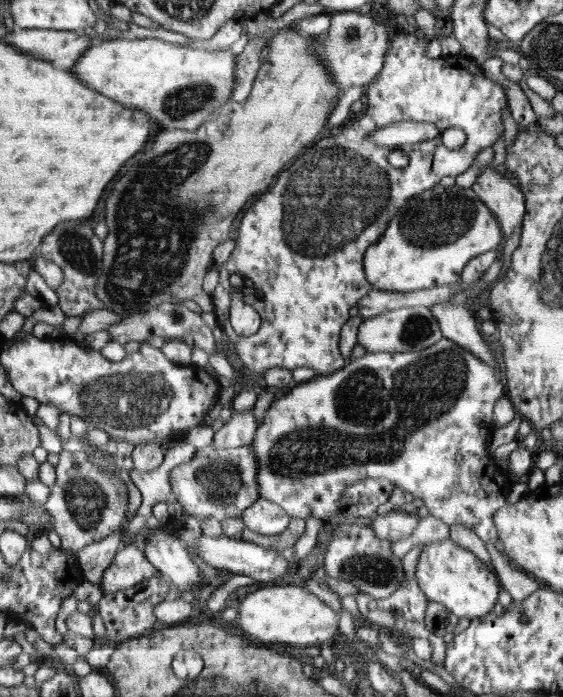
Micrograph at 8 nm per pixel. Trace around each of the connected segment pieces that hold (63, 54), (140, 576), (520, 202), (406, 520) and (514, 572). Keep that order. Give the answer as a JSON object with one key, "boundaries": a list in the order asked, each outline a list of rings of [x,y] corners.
{"boundaries":[[[[38,28],[15,29],[6,33],[4,40],[26,56],[50,60],[58,68],[72,68],[90,46],[84,33]]],[[[129,545],[120,548],[115,561],[104,571],[101,590],[103,594],[123,591],[158,574],[161,572],[146,559],[143,550]]],[[[485,168],[471,186],[474,192],[490,209],[494,216],[501,222],[502,229],[506,232],[506,238],[516,232],[516,228],[524,221],[525,194],[519,186],[512,184],[504,172],[498,172],[497,168]]],[[[395,509],[386,515],[374,516],[371,526],[382,540],[396,542],[408,538],[417,527],[418,522],[417,515]]],[[[492,541],[488,542],[486,550],[490,554],[494,570],[501,577],[502,584],[505,585],[506,592],[510,593],[512,601],[524,601],[539,589],[535,577],[513,567]]]]}

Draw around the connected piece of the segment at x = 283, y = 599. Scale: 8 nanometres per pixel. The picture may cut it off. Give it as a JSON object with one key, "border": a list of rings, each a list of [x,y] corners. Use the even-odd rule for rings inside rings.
{"border":[[[298,584],[264,587],[250,593],[237,603],[238,624],[260,644],[268,642],[284,642],[292,646],[303,646],[308,649],[312,645],[326,642],[338,630],[338,618],[330,606],[318,600],[318,594]]]}

